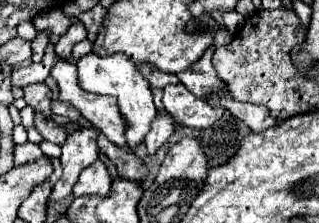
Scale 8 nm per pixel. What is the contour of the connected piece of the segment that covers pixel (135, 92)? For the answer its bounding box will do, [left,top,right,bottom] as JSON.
[76,53,158,151]

